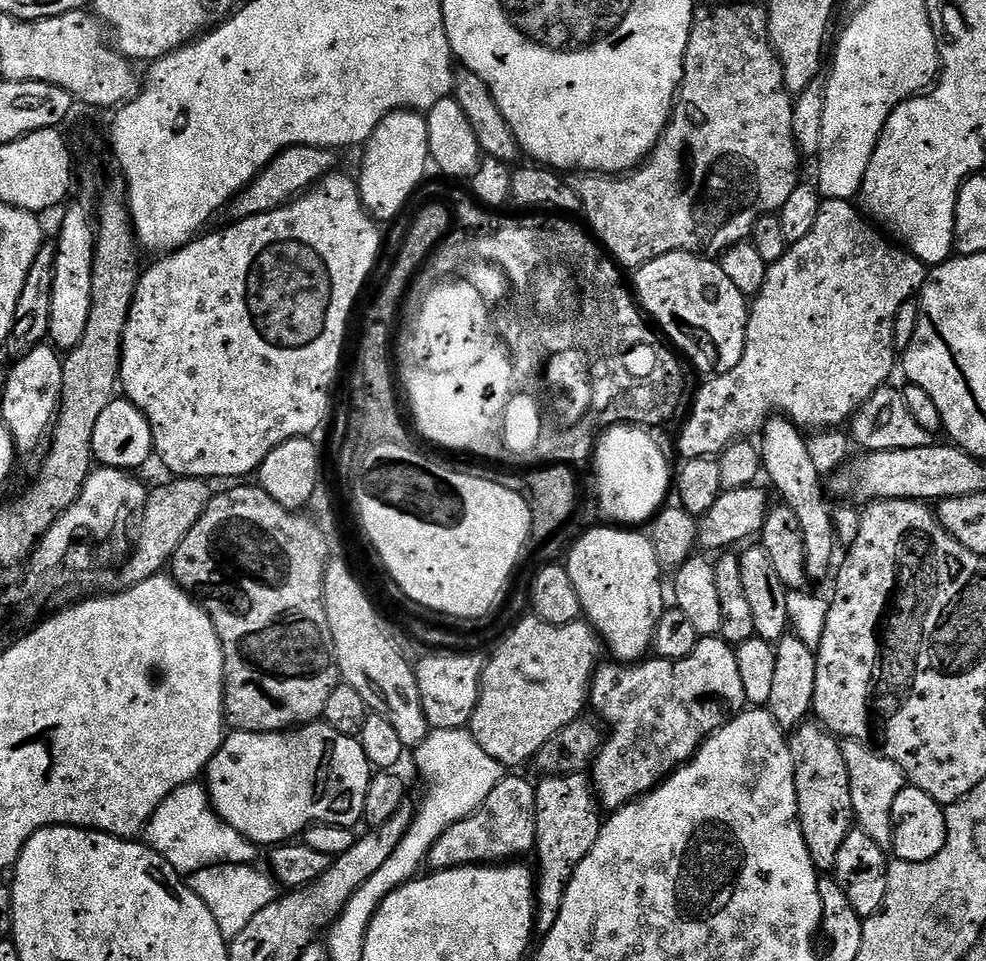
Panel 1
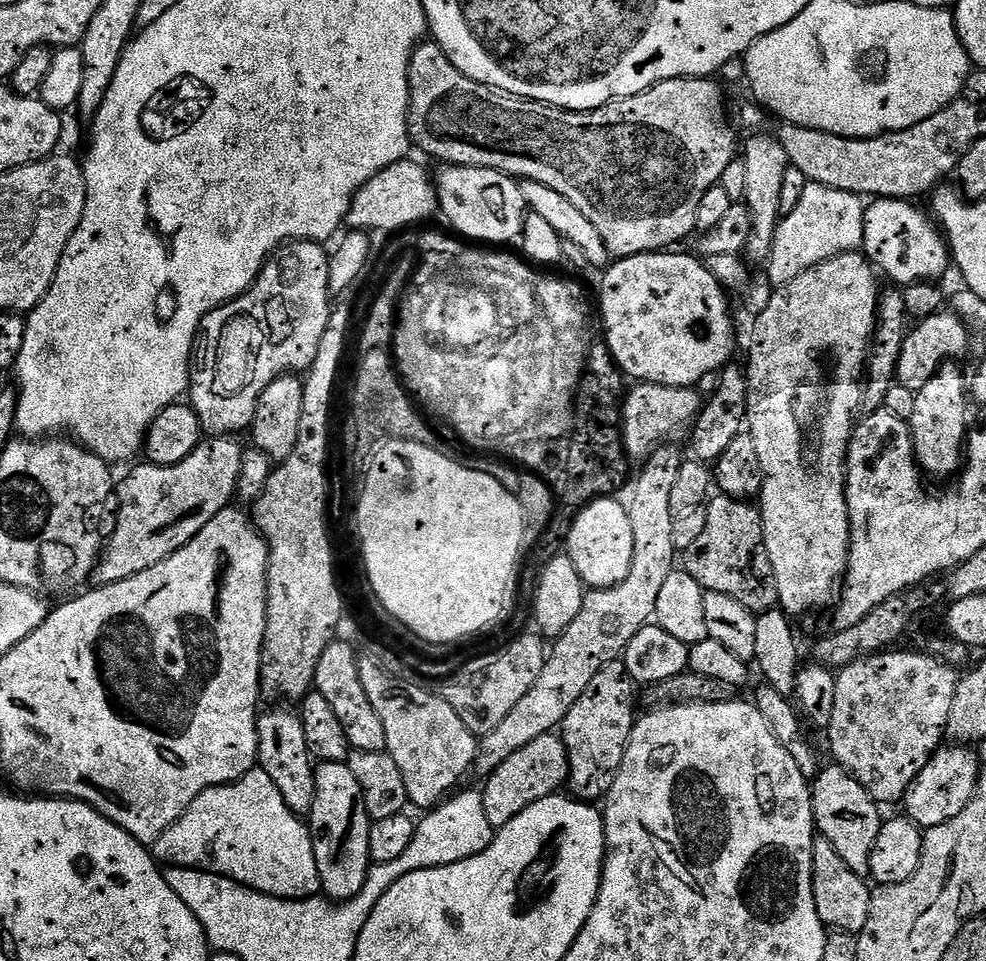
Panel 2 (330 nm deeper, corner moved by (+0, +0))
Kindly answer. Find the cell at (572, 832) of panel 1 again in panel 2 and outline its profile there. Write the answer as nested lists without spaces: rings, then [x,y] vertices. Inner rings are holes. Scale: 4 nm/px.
[[[617,658],[602,666],[598,674],[594,674],[582,698],[578,698],[570,714],[566,714],[562,739],[564,749],[568,751],[567,787],[572,788],[571,795],[575,799],[585,802],[603,801],[610,786],[614,786],[614,778],[618,778],[628,739],[638,719],[637,713],[632,713],[636,692],[637,685],[628,677],[623,659]]]

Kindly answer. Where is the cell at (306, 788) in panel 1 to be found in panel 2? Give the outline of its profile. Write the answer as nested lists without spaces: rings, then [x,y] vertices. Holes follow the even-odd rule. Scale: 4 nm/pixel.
[[[347,763],[320,764],[316,770],[316,789],[314,790],[314,810],[307,817],[306,823],[312,833],[314,858],[318,862],[318,874],[322,892],[329,901],[343,902],[352,900],[362,890],[368,877],[368,869],[372,864],[370,858],[370,830],[373,819],[368,815],[366,802],[362,798],[362,786],[358,786],[358,778],[348,768]]]

